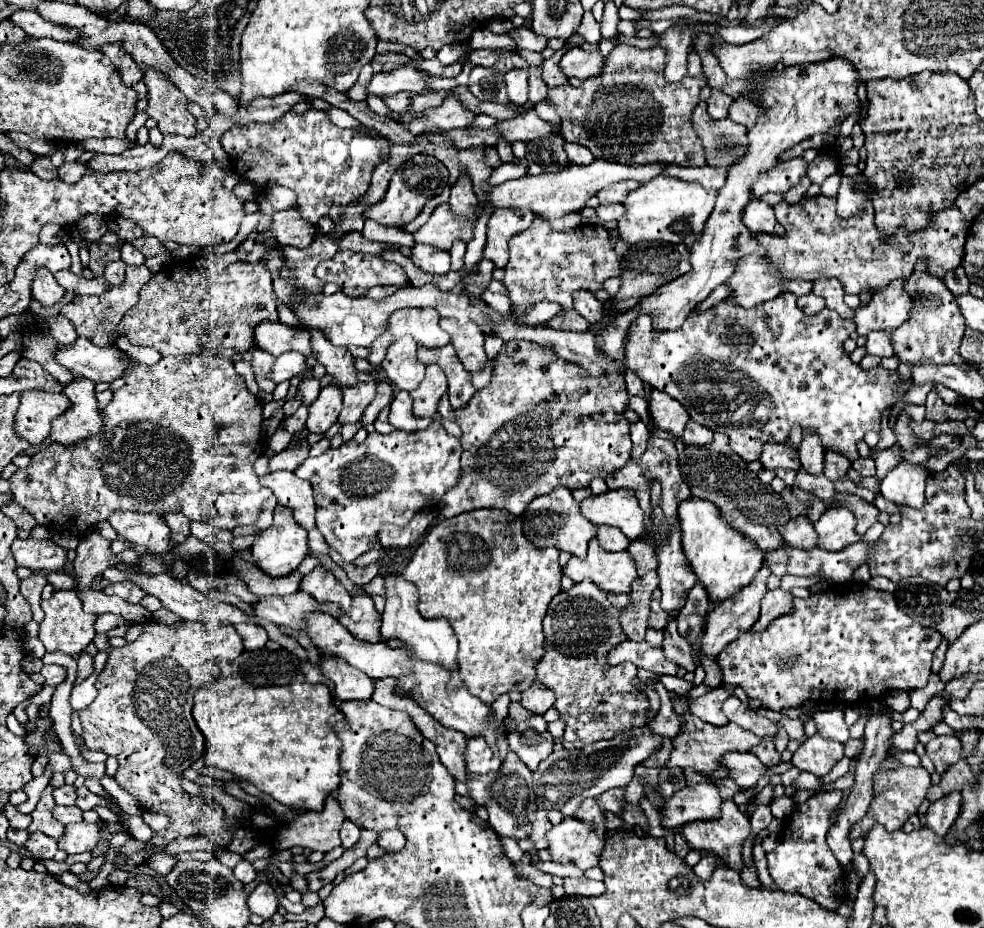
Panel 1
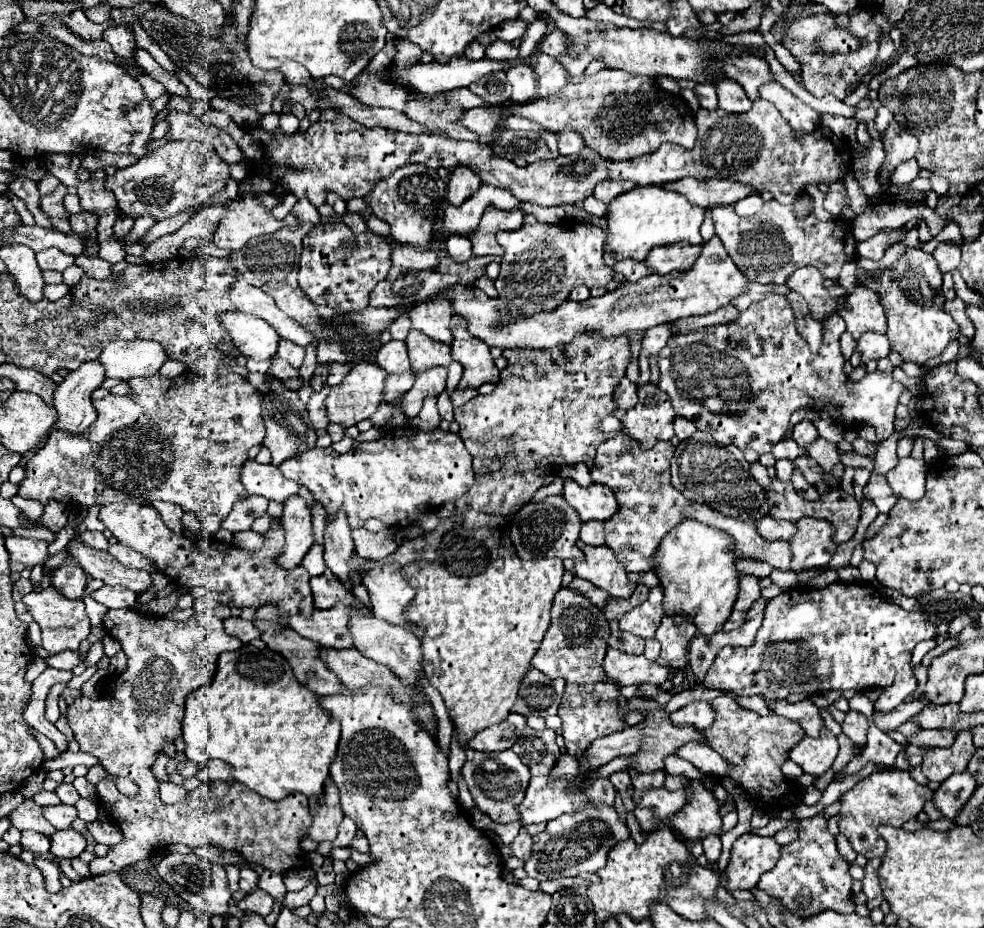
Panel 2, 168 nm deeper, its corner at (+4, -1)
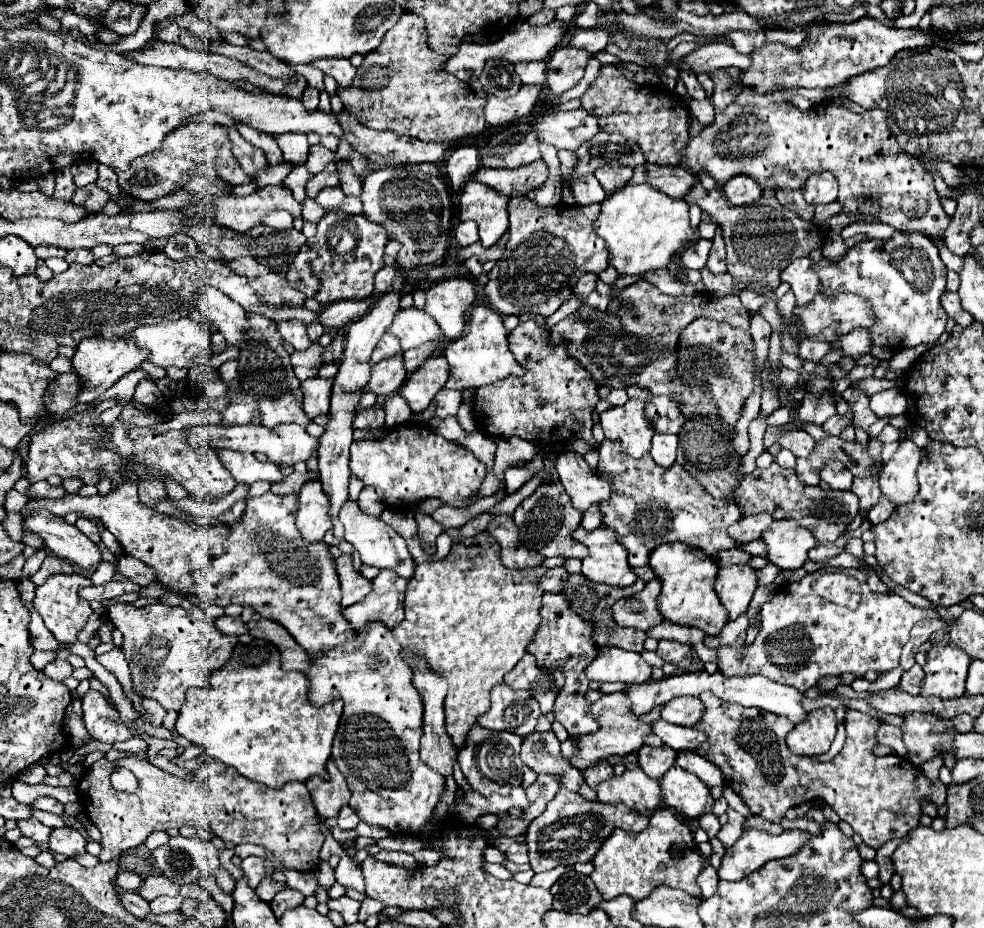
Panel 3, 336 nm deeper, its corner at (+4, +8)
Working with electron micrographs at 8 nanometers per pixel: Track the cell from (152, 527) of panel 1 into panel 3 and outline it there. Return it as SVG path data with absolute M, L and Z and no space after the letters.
M123 484L107 496L85 498L69 494L61 500L43 498L29 502L23 516L35 508L45 508L57 516L75 512L83 518L103 518L123 552L153 568L157 580L169 590L183 596L197 596L221 608L229 604L251 606L263 618L289 628L289 634L309 654L327 652L351 640L353 628L349 628L349 622L341 616L341 588L335 558L331 558L325 542L305 544L297 532L297 492L285 496L267 492L249 498L245 514L231 526L193 526L153 512L139 502L135 484Z

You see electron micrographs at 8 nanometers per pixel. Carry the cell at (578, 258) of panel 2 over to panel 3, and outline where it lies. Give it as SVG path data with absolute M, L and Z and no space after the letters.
M515 196L509 200L509 242L507 242L507 248L503 252L503 256L495 262L495 268L489 272L489 282L485 286L485 296L491 304L493 310L505 314L505 316L523 316L527 312L533 312L533 314L541 314L541 316L551 316L565 300L571 298L573 294L573 288L577 284L577 278L585 272L603 272L607 266L609 266L609 254L605 250L605 242L593 232L593 222L595 218L599 216L599 204L593 204L593 206L567 206L567 204L557 204L557 206L551 206L551 208L541 208L537 204L533 204L529 198L525 196Z

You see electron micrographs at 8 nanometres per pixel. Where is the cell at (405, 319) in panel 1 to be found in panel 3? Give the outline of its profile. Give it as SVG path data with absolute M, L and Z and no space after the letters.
M449 278L427 290L425 312L435 318L449 340L455 340L465 330L465 316L475 300L475 284L469 278Z

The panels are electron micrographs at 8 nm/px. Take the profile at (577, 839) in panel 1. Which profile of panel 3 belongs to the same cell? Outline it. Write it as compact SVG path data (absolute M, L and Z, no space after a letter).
M561 788L557 796L547 804L547 810L529 824L527 846L529 864L533 872L553 870L555 866L567 866L577 862L589 862L601 844L609 838L613 828L640 832L649 825L649 817L625 808L625 804L601 804L587 802L577 792Z

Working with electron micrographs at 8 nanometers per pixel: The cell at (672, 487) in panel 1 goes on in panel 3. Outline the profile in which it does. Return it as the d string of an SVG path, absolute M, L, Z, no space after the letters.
M603 440L599 446L597 476L611 484L609 500L599 504L603 524L617 530L617 540L629 550L631 566L647 566L653 548L665 542L683 542L707 554L739 548L739 544L727 536L727 528L743 516L737 504L729 496L713 498L679 464L663 468L649 454L631 458L623 454L615 442Z

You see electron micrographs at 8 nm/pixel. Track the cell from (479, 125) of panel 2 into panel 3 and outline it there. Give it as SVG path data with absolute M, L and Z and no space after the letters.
M523 86L515 96L501 100L497 96L487 96L485 104L485 120L489 126L509 124L517 118L533 114L543 86Z

